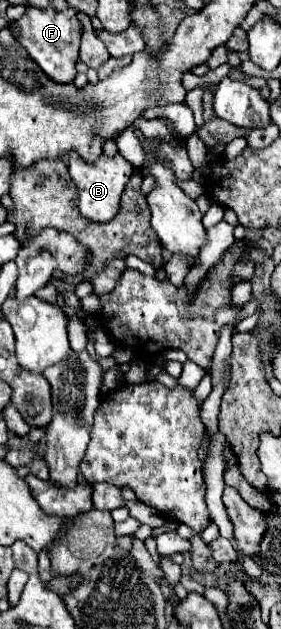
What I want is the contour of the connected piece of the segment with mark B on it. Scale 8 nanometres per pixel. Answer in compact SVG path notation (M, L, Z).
M70 154L70 178L74 180L78 188L78 208L80 214L92 222L108 222L116 216L120 206L120 194L124 192L124 186L128 184L130 176L134 174L134 168L130 162L126 162L120 154L114 158L100 158L96 166L88 166L86 162L80 162L78 154Z

